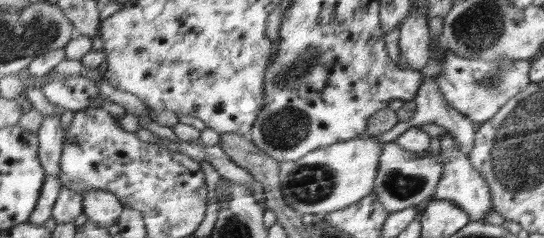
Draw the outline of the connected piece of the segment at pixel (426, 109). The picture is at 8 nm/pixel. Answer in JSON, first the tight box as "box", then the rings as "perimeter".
{"box":[370,75,478,153],"perimeter":[[[424,75],[423,80],[419,83],[419,93],[413,97],[413,100],[416,103],[416,110],[411,120],[407,122],[399,121],[390,131],[370,137],[376,139],[376,141],[380,141],[382,144],[390,143],[395,141],[398,135],[401,135],[411,127],[421,127],[427,123],[435,123],[436,125],[440,125],[440,127],[445,127],[448,132],[455,134],[456,143],[458,143],[460,151],[469,153],[469,151],[472,150],[472,145],[474,145],[474,134],[476,133],[478,124],[465,118],[455,107],[453,108],[447,102],[447,99],[441,94],[439,85],[434,76]]]}

